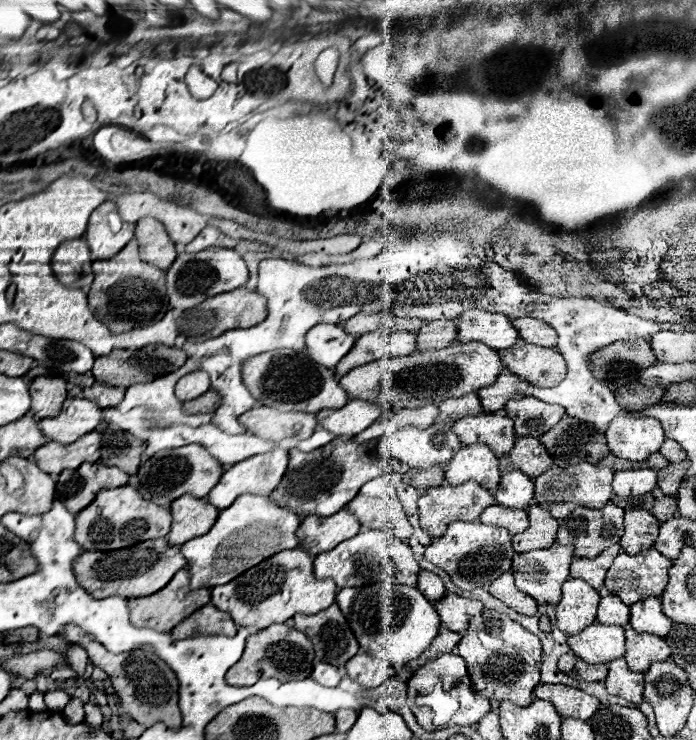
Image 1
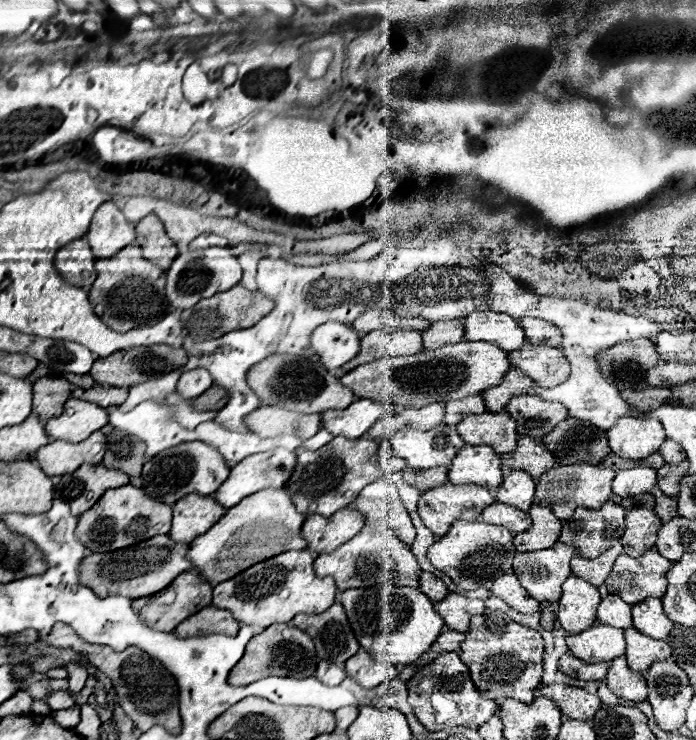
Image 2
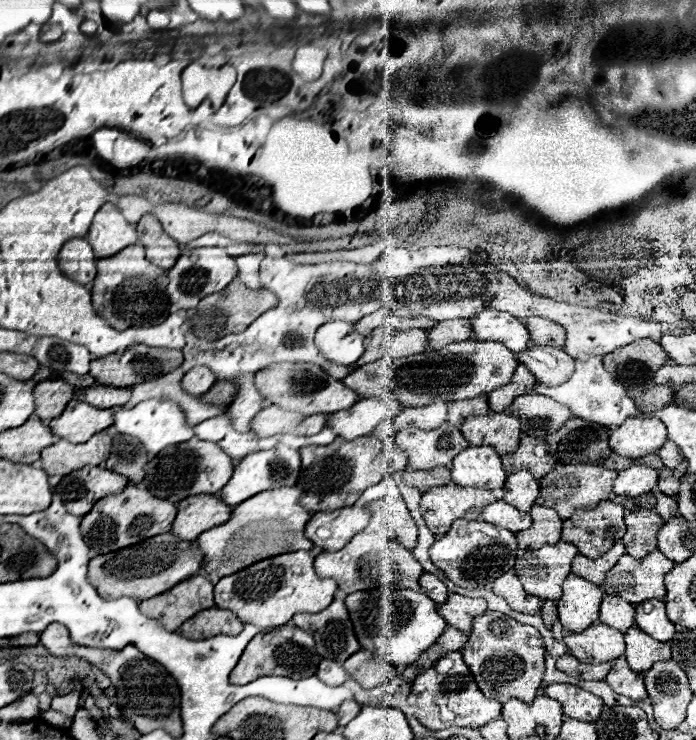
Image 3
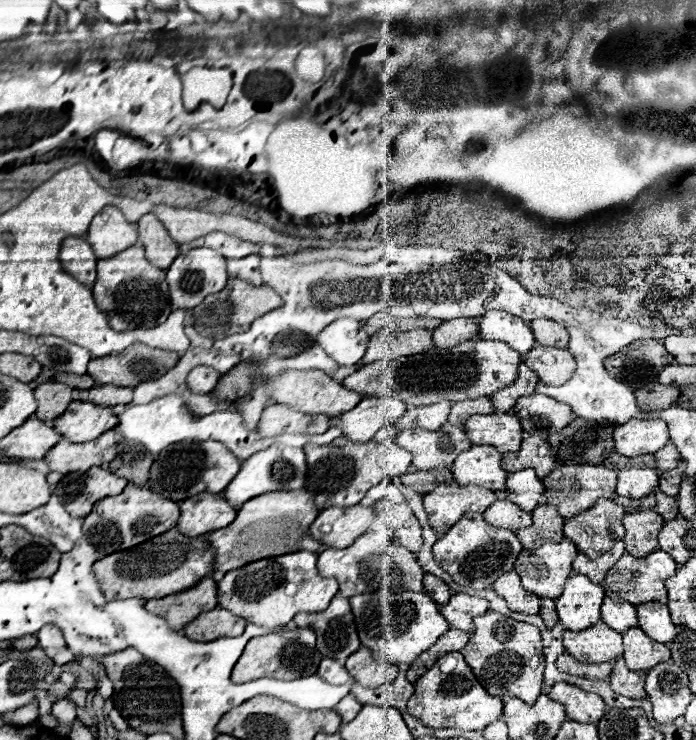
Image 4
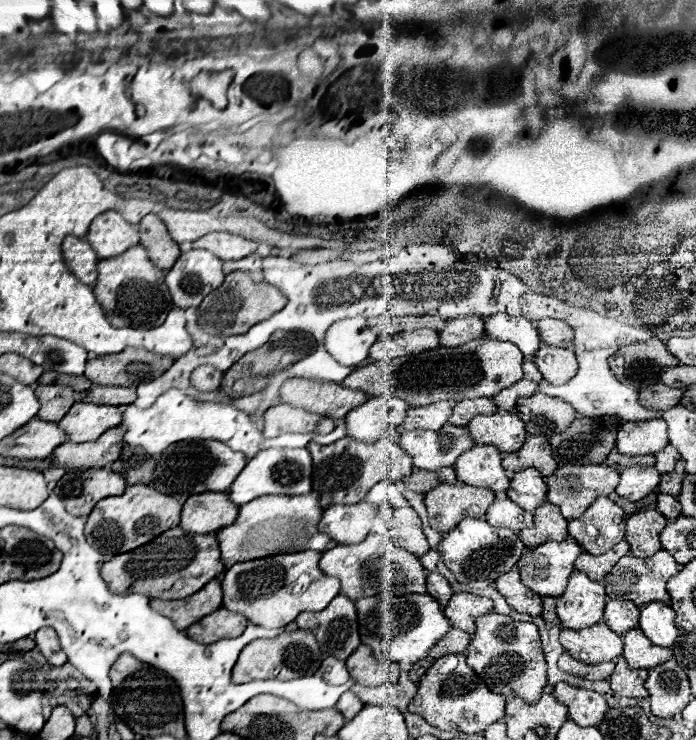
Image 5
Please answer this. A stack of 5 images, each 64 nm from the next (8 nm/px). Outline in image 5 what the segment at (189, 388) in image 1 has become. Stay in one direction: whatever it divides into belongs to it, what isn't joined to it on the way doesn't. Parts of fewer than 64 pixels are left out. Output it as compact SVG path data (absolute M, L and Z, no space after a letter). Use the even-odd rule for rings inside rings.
M198 366L194 372L192 372L192 384L200 390L200 392L212 392L212 390L218 390L220 384L222 384L222 378L224 378L224 372L216 370L214 366Z

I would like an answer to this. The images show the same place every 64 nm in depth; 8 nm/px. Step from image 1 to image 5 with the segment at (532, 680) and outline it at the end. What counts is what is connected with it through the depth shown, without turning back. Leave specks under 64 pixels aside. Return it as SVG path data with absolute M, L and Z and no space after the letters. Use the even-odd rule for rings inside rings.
M488 612L476 618L476 634L468 646L466 662L484 680L484 684L506 698L522 696L526 702L540 700L546 686L546 660L542 654L538 626L532 622L518 622L510 616Z

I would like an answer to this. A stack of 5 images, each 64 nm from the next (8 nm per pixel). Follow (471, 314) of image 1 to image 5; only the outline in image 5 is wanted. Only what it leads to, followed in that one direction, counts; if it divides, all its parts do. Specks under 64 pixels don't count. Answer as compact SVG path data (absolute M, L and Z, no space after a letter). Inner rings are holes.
M494 314L486 318L486 336L504 338L504 342L512 342L520 346L526 358L534 356L536 350L542 346L542 338L536 330L536 324L524 316Z

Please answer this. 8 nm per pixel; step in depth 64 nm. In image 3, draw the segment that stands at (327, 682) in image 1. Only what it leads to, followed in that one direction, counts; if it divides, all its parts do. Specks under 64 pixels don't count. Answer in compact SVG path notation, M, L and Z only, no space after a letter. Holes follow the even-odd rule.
M322 660L320 666L318 666L316 676L322 682L328 682L330 686L338 686L338 684L344 684L348 680L346 670L338 662L334 662L334 660Z

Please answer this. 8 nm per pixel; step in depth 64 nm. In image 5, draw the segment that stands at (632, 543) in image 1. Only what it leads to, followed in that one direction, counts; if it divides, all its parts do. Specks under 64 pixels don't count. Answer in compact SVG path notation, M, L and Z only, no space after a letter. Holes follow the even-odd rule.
M646 510L632 514L626 520L626 540L630 544L630 554L648 558L656 550L662 548L660 544L660 532L668 520L658 510Z

